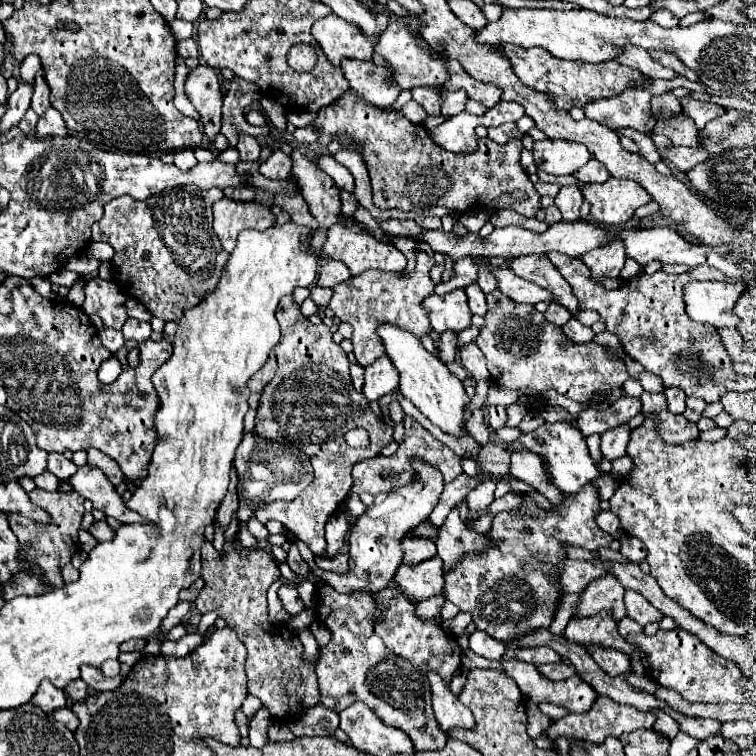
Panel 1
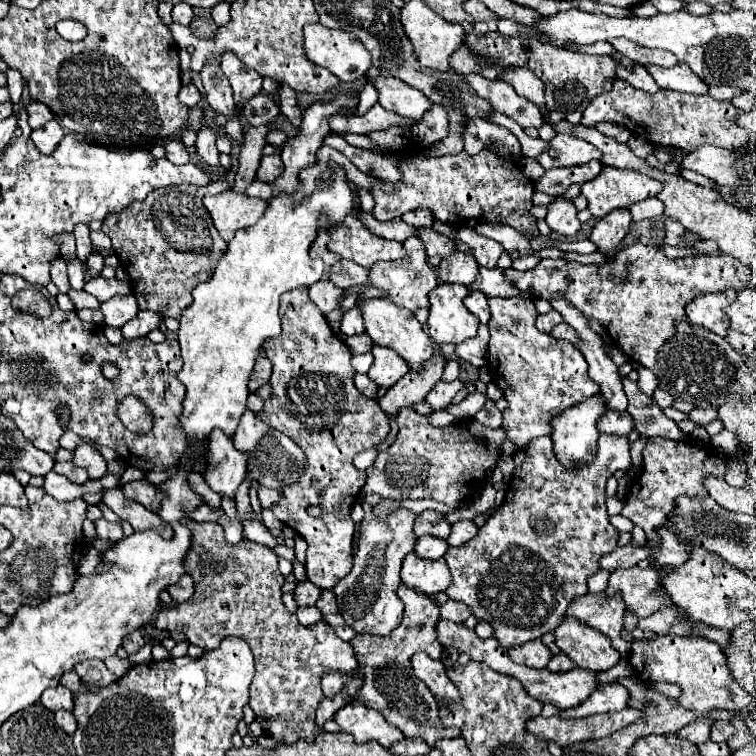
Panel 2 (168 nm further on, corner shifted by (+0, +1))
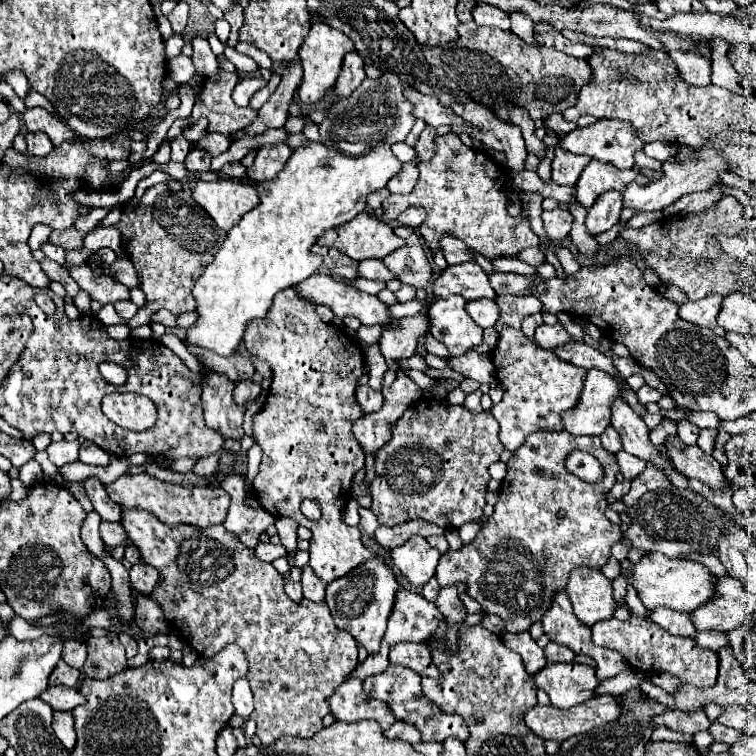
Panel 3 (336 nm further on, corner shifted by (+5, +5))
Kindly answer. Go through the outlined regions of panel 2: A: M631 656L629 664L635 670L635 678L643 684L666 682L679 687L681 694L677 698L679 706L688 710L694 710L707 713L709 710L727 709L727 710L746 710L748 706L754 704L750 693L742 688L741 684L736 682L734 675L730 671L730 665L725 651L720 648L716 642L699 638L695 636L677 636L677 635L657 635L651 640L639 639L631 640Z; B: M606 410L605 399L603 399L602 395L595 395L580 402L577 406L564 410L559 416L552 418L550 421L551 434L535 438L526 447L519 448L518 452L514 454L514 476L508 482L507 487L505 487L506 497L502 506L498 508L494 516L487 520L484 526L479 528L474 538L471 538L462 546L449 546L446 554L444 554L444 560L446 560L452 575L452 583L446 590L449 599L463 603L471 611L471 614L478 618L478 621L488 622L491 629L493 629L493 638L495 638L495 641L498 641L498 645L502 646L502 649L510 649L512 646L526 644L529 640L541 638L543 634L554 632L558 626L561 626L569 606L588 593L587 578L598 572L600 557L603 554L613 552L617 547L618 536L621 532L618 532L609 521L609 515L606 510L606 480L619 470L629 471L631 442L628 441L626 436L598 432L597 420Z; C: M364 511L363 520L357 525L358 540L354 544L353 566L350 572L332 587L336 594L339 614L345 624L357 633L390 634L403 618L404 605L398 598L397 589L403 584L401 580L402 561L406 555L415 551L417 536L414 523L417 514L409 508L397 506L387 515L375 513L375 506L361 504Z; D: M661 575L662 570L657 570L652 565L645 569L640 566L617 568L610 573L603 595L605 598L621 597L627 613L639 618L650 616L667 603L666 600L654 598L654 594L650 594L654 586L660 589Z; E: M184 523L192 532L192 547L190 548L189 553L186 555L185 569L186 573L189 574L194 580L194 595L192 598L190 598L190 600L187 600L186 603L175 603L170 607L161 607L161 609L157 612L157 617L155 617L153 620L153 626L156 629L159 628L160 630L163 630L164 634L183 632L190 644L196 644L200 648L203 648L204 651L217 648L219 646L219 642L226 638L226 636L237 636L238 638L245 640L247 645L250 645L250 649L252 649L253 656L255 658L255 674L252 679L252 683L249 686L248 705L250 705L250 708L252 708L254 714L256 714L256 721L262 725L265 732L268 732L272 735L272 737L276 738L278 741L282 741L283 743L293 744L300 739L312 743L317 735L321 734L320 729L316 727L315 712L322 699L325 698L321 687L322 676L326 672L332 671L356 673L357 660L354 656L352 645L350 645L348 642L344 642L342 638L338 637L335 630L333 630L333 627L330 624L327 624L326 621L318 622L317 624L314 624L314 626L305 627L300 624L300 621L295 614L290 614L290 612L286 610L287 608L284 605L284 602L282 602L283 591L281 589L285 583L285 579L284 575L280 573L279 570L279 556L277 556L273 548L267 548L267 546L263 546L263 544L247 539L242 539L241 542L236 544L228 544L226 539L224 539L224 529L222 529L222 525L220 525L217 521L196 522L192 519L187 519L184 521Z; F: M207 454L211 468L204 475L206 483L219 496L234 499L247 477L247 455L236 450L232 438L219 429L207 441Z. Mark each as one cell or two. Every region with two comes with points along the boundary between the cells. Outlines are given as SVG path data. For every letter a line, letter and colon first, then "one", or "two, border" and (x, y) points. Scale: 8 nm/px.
A: one
B: two, border (599, 433), (593, 459), (578, 472), (569, 472), (558, 462), (553, 454), (549, 435)
C: one
D: one
E: one
F: one

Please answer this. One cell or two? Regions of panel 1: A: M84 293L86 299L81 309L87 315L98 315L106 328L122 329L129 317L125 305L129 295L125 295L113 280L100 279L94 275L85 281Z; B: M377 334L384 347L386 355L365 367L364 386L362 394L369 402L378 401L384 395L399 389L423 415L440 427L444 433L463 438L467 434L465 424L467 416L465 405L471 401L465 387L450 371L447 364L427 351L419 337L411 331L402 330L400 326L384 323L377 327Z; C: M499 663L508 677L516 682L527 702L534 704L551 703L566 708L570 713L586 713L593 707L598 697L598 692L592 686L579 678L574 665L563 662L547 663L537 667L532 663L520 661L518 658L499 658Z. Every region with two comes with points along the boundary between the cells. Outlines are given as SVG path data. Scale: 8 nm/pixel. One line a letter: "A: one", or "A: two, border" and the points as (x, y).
A: one
B: two, border (387, 354), (398, 371), (399, 388)
C: two, border (537, 668), (540, 673), (552, 680), (562, 680), (574, 673), (576, 674)

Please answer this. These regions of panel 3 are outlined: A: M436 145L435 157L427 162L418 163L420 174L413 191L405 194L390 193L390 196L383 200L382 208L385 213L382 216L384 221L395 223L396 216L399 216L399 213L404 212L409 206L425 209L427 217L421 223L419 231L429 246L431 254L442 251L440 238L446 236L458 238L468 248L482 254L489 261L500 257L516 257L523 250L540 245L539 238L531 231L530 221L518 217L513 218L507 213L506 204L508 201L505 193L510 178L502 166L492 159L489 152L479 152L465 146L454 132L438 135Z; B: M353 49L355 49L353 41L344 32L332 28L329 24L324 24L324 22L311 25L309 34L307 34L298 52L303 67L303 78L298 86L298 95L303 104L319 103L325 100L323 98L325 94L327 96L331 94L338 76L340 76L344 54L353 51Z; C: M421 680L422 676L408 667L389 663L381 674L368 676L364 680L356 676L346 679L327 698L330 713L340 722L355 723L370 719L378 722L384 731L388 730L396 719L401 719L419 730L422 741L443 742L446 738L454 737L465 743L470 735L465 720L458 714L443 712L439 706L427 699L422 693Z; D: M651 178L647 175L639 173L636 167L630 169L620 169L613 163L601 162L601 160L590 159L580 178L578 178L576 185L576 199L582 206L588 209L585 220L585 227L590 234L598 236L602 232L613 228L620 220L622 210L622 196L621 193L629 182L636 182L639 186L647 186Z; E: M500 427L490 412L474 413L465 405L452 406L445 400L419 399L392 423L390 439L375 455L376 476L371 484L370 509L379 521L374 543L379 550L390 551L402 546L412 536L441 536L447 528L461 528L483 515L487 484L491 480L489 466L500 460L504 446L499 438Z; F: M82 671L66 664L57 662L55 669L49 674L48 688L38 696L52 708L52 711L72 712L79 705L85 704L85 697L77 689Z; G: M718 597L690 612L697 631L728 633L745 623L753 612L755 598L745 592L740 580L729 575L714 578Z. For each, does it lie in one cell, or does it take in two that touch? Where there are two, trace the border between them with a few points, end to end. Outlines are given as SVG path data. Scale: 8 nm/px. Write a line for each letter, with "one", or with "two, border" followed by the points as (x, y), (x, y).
A: one
B: one
C: two, border (364, 680), (362, 682), (364, 691), (368, 695), (382, 700), (396, 718)
D: two, border (621, 192), (616, 189), (603, 191), (596, 197), (588, 209)
E: two, border (380, 525), (393, 527), (408, 520), (422, 519), (440, 525), (444, 529)
F: two, border (48, 686), (63, 684), (76, 688)
G: one

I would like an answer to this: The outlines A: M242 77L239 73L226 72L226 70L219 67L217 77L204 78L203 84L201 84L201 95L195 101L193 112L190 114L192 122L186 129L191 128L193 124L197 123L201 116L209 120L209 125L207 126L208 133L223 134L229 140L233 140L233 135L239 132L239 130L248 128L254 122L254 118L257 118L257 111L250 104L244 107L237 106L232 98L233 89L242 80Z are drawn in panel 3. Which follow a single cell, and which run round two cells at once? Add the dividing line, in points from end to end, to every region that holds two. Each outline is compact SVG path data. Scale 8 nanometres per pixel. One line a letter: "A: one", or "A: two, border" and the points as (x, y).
A: one

